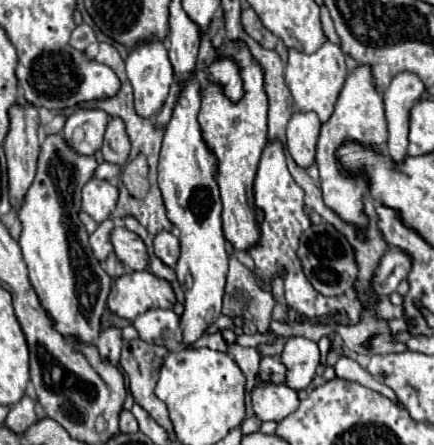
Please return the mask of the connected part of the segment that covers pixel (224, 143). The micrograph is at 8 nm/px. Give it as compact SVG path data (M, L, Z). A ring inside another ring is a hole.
M228 43L228 47L234 47L238 51L236 57L232 57L240 65L240 75L244 81L246 95L240 103L230 103L222 89L216 83L208 83L202 89L202 109L198 115L198 121L204 129L204 139L208 145L212 145L212 151L216 153L220 161L220 173L218 173L218 185L220 185L220 197L224 203L222 221L224 221L224 237L236 251L250 251L256 247L260 239L260 223L262 223L262 211L254 203L254 177L258 169L258 161L262 155L264 145L268 143L266 137L266 111L268 111L268 97L262 89L262 67L252 59L250 51L244 43Z

